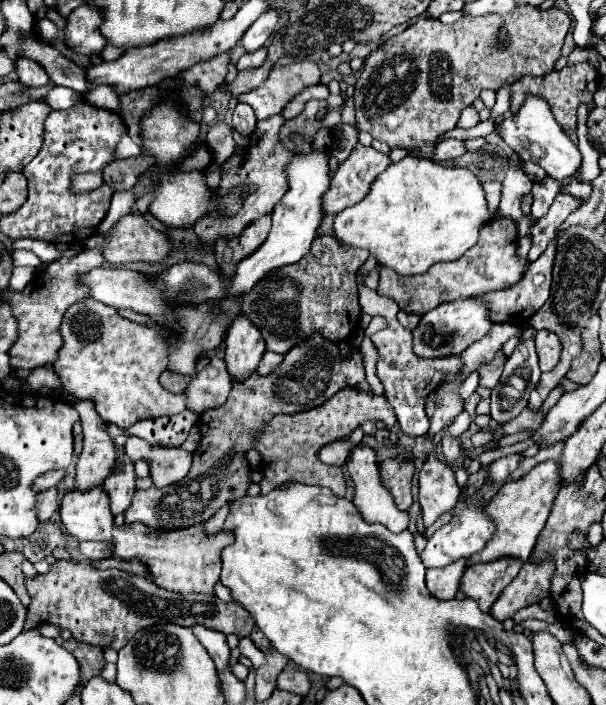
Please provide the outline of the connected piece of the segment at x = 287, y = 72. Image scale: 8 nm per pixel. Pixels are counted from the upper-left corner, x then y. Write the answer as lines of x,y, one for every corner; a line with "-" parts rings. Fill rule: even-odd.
303,60
289,66
273,66
269,78
253,92
241,94
237,102
249,104
259,120
265,120
273,114
279,114
289,98
299,94
305,86
319,84
321,72
317,62

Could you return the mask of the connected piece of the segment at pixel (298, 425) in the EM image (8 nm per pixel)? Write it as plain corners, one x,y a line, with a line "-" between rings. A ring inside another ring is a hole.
349,386
341,388
341,392
337,392
337,396
333,396
331,400
327,400
325,404
321,404
317,408
311,408
311,410
299,412
299,414
291,414
291,416
285,416
285,414
275,416
271,420
271,424
261,432
261,438
255,444
255,448
263,454
263,460
265,460
263,480
259,482
261,494
269,494
279,484
295,480
301,484
327,486
337,496
345,496
343,470
339,466
321,464
317,458
317,452
325,444
347,436
351,430
355,430
357,426
361,426
367,420
383,422
387,426
387,430
391,430
393,424
397,422
393,416
393,408
389,408
389,404
383,396
363,392
359,388
349,388

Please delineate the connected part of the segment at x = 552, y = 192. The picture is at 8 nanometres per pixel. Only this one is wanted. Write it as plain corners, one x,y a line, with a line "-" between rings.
545,178
543,182
535,182
533,184
533,190
531,190
531,194
533,194
531,216
535,220
539,220
549,210
549,206
555,200
555,196
559,194
559,190
561,190
561,184
555,182
555,180
551,180
551,178

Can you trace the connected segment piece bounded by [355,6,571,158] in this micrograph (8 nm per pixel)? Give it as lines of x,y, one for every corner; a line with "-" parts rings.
521,6
513,16
465,16
455,24
419,18
405,32
389,38
365,58
365,68
355,84
357,124
389,148
405,148
415,158
433,158
439,138
457,128
461,108
471,104
481,90
499,90
511,76
545,76
553,72
569,22
571,18
563,10
539,10
535,6

